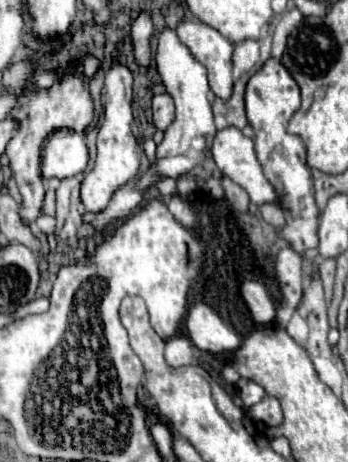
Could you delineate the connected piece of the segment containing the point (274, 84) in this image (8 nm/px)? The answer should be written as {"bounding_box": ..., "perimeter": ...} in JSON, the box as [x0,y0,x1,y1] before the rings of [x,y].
{"bounding_box":[246,58,318,254],"perimeter":[[[268,58],[266,64],[248,80],[246,86],[246,116],[256,132],[256,154],[270,184],[280,192],[280,204],[286,210],[286,226],[282,238],[300,254],[318,246],[318,208],[314,202],[314,188],[310,166],[306,164],[306,148],[300,136],[288,134],[286,126],[292,114],[300,108],[300,88],[290,76],[280,58]]]}

